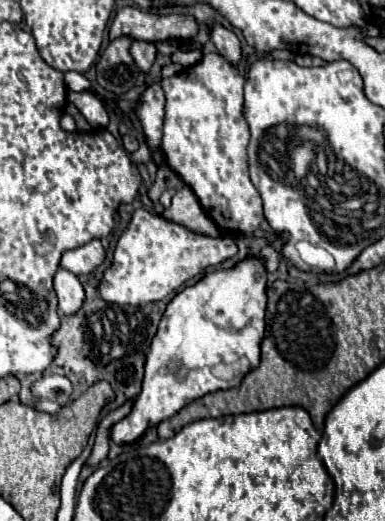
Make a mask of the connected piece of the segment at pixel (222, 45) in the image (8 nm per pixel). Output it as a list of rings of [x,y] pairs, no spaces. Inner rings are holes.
[[[213,27],[211,29],[211,39],[217,47],[217,51],[231,63],[231,65],[239,65],[243,55],[241,55],[241,43],[237,39],[237,35],[225,27]]]

